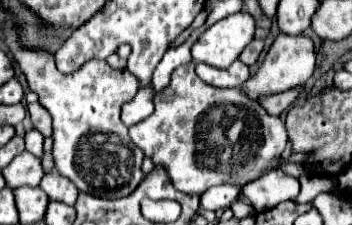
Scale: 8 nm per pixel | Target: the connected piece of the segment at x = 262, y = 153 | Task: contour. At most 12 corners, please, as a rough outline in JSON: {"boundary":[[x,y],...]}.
{"boundary":[[172,72],[132,142],[200,196],[282,158],[284,120]]}

